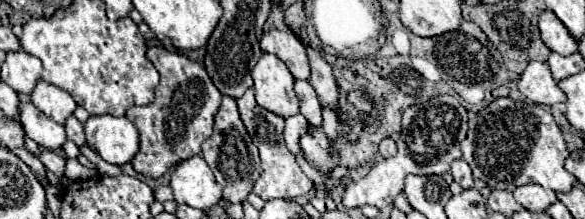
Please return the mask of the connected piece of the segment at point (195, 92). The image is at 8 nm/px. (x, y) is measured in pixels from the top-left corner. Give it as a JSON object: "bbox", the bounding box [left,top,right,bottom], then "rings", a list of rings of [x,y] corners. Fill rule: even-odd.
{"bbox":[127,47,221,179],"rings":[[[149,47],[149,61],[161,75],[161,83],[155,89],[155,101],[143,107],[131,107],[127,119],[139,131],[139,153],[133,157],[133,169],[149,179],[163,177],[173,165],[201,153],[201,145],[213,133],[213,115],[221,105],[221,93],[211,83],[207,71],[187,59],[185,55],[167,51],[163,47]]]}

